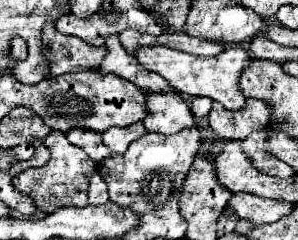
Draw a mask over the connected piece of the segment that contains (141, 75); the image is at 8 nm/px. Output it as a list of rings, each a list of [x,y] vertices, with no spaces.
[[[116,35],[108,37],[106,47],[108,47],[108,55],[104,57],[104,61],[100,65],[102,73],[116,73],[118,77],[124,77],[124,79],[132,81],[134,85],[138,85],[146,91],[152,91],[152,93],[172,93],[172,85],[168,85],[168,81],[164,77],[144,69],[144,65],[140,65],[136,61],[136,57],[128,55]]]

